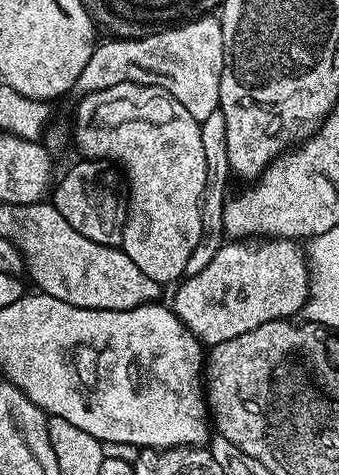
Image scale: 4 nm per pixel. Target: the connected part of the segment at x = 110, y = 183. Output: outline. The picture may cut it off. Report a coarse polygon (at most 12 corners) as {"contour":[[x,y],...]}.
{"contour":[[79,160],[53,205],[88,240],[122,243],[125,186],[110,161]]}

